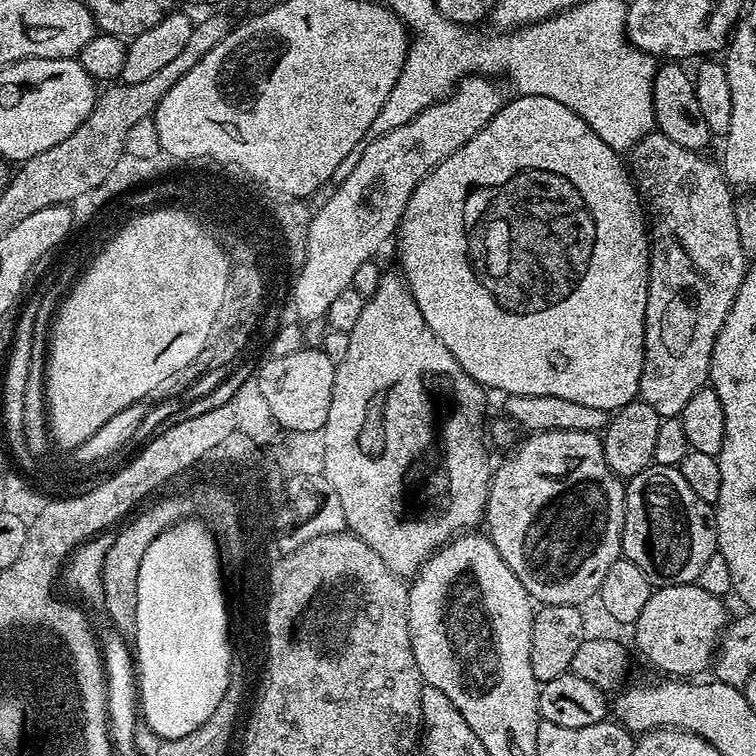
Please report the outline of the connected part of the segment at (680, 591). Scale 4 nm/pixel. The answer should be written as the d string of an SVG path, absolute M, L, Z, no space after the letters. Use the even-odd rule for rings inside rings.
M696 583L657 587L646 606L642 606L642 614L638 614L634 625L637 650L669 677L695 677L692 676L695 672L702 671L707 664L709 667L720 633L729 623L724 603L721 597L706 594Z

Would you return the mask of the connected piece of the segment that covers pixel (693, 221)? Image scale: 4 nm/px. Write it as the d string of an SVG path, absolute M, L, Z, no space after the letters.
M658 131L641 138L630 153L630 175L650 221L648 257L648 301L644 319L644 369L639 399L646 401L661 418L679 417L699 388L709 383L708 371L716 336L722 330L734 298L744 281L746 259L735 225L733 189L722 175L715 159L703 151L683 148Z

